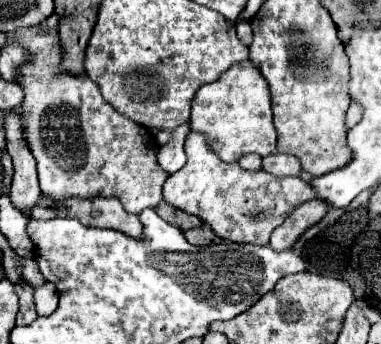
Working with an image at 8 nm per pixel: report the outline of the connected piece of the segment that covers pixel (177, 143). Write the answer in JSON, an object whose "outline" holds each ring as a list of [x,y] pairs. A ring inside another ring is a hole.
{"outline":[[[184,123],[178,129],[172,131],[172,139],[168,145],[158,149],[158,163],[166,173],[176,173],[178,169],[184,167],[186,163],[186,153],[184,153],[184,139],[190,133],[190,125]]]}

